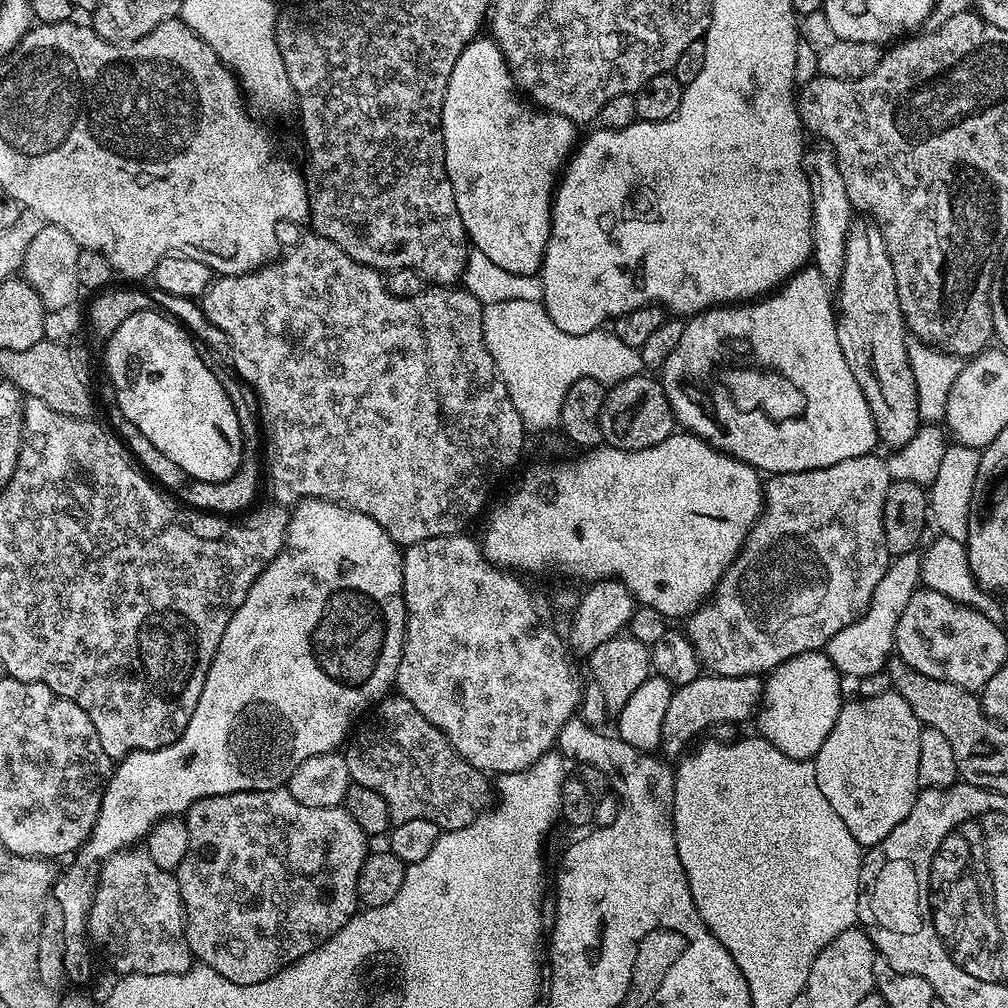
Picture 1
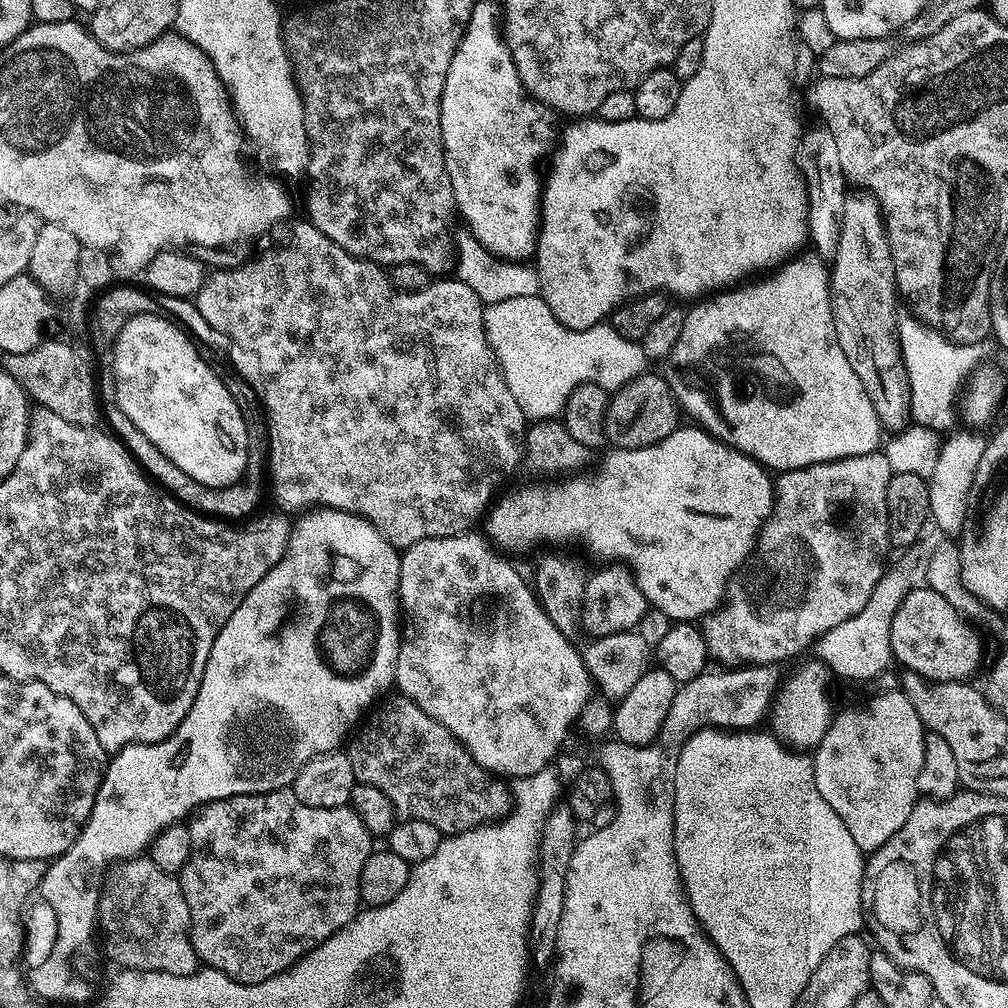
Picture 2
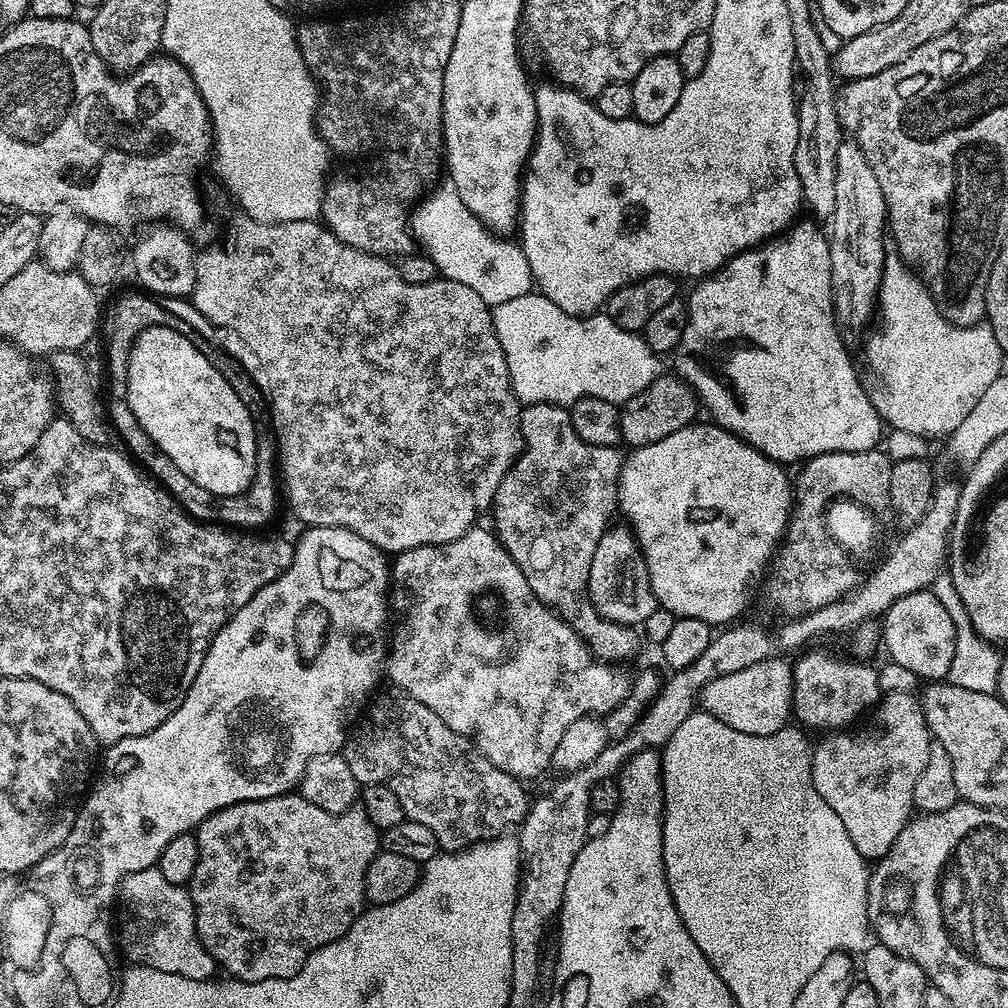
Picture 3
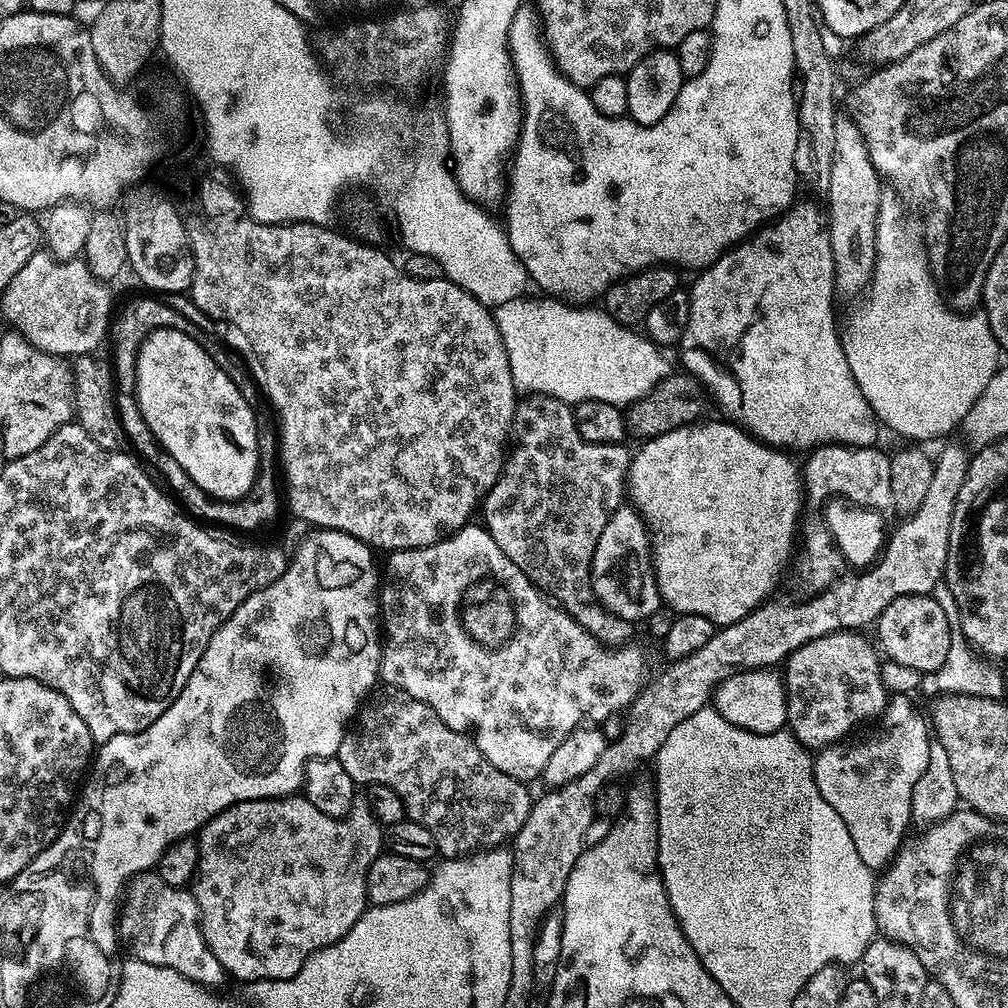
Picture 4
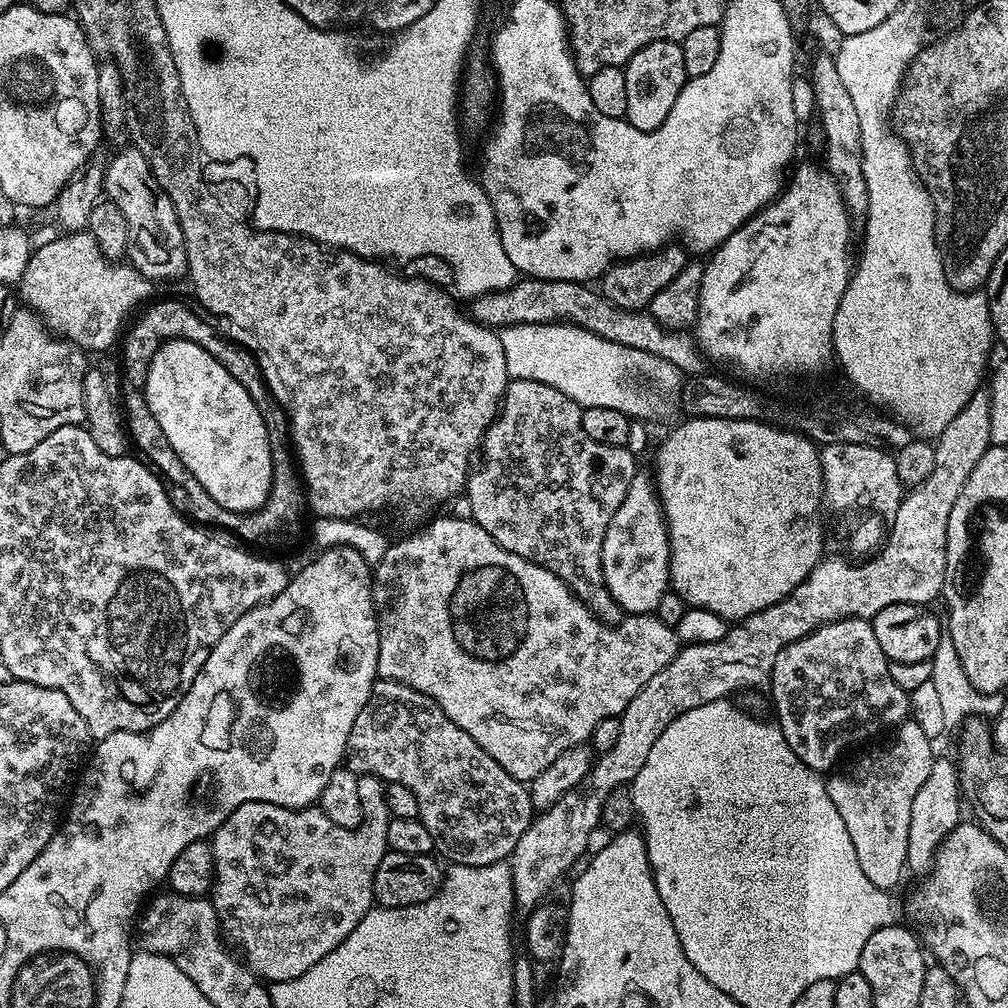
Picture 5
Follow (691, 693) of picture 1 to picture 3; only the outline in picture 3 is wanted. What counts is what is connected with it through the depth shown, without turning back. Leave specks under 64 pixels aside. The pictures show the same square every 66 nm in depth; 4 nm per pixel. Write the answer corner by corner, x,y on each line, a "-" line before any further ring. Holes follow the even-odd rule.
776,654
744,670
720,675
700,692
701,709
744,734
768,737
777,733
789,723
791,717
793,663
792,658
782,658

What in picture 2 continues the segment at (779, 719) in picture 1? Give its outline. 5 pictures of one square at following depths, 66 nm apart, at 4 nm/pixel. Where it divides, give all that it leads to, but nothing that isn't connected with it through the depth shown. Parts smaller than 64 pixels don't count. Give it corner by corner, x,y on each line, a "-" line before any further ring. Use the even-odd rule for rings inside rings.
813,663
798,669
789,681
787,679
783,683
770,711
771,731
785,744
798,750
815,750
822,742
834,715
834,707
828,701
830,672
824,664

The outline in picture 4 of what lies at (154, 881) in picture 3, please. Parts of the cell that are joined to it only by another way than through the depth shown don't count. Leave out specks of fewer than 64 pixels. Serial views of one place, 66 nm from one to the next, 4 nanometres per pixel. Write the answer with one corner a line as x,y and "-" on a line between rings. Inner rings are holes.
148,878
137,879
127,889
126,899
119,909
119,943
128,947
127,955
133,960
150,962
150,966
166,966
201,988
216,990
226,980
226,973
222,962
214,958
204,940
200,907
195,895
188,888
166,886
166,882
159,878
144,879

